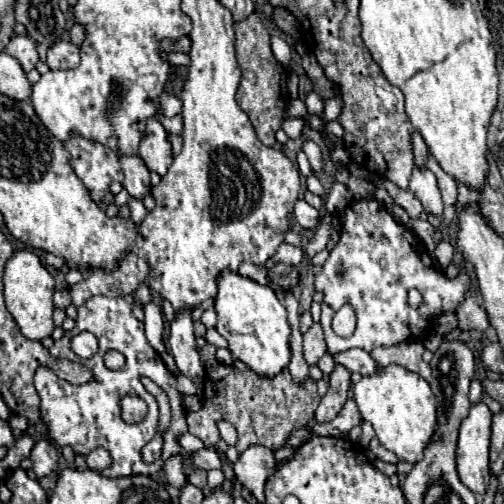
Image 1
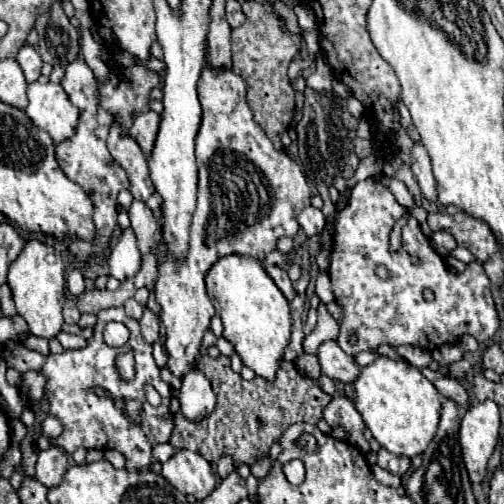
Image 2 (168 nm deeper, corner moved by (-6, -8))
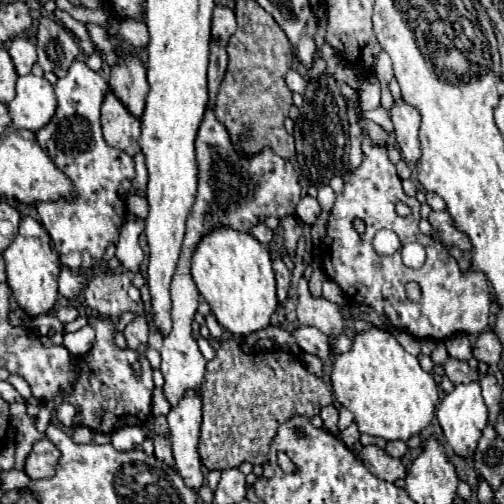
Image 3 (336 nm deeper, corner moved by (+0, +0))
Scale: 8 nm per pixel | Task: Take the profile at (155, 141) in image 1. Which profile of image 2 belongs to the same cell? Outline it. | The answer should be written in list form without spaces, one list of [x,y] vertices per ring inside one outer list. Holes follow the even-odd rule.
[[[156,112],[134,116],[130,136],[138,142],[138,146],[146,156],[150,156],[150,148],[154,148],[154,136],[158,136],[158,124],[160,124],[160,116]]]

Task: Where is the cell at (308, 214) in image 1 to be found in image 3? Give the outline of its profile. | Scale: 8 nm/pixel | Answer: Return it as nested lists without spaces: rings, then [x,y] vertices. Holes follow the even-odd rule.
[[[304,196],[304,198],[298,202],[298,206],[296,206],[296,216],[298,216],[304,224],[314,224],[316,218],[320,216],[320,212],[322,212],[322,208],[320,208],[318,200],[312,198],[312,196]]]

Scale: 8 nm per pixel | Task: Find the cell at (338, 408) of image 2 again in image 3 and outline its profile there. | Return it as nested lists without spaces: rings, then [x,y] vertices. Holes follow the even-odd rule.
[[[334,404],[326,406],[326,408],[320,412],[320,418],[324,420],[324,428],[336,436],[336,434],[338,434],[338,426],[336,426],[336,424],[338,424],[338,408],[336,408]]]

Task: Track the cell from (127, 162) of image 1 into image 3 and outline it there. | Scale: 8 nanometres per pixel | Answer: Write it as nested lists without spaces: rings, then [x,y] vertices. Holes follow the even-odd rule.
[[[112,90],[106,92],[106,98],[102,102],[102,130],[104,140],[110,146],[124,150],[130,156],[140,152],[140,120],[132,116],[128,108],[124,108]]]

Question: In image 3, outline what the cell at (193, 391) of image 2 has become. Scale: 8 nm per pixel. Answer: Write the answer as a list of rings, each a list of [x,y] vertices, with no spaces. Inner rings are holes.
[[[188,392],[180,404],[170,410],[168,426],[174,454],[174,470],[184,478],[186,486],[198,490],[204,482],[202,464],[198,456],[198,436],[202,422],[200,392]]]

